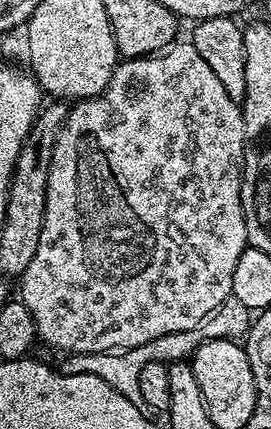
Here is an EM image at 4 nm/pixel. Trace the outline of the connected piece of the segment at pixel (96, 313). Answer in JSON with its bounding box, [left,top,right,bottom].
[18,41,248,355]

